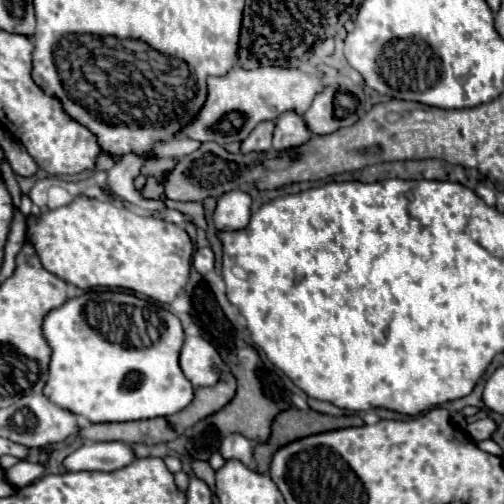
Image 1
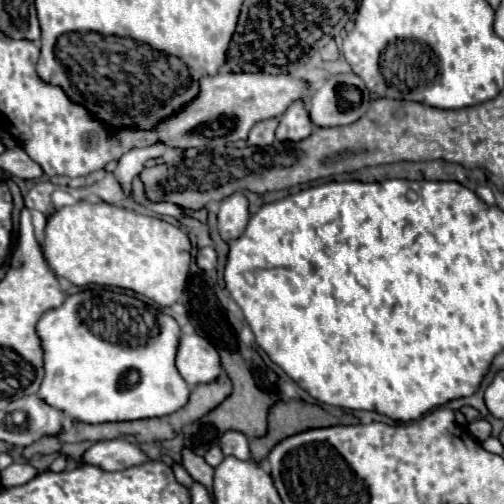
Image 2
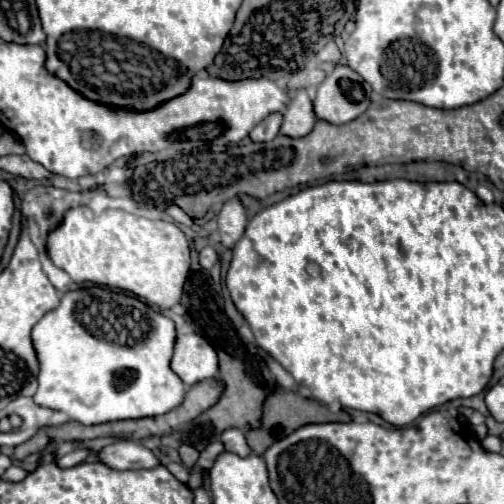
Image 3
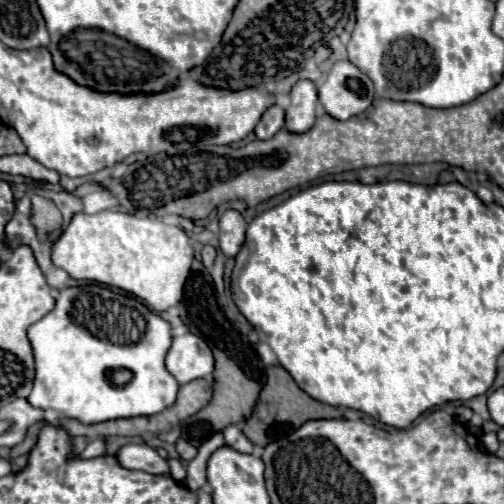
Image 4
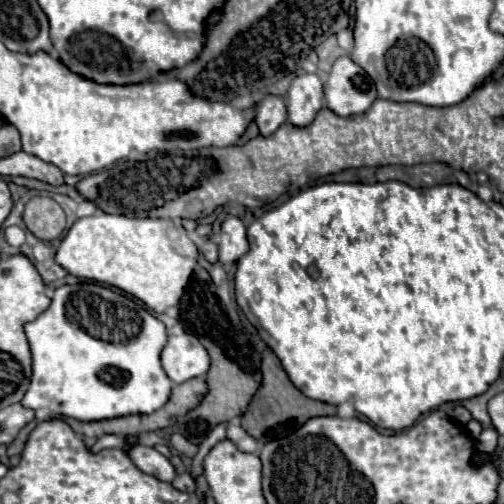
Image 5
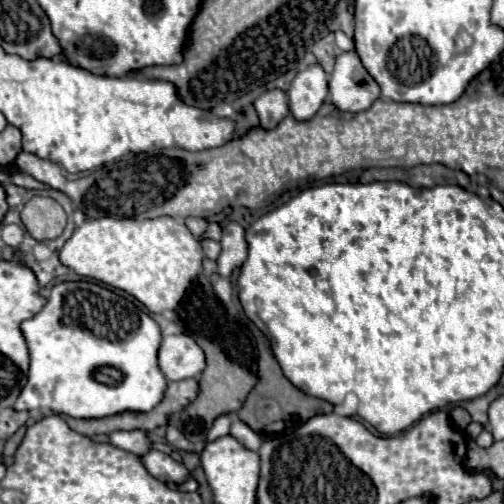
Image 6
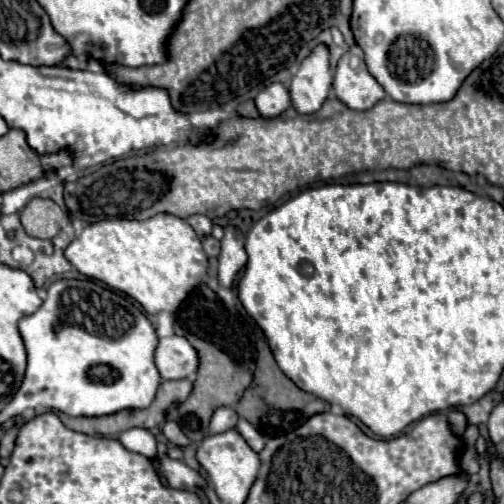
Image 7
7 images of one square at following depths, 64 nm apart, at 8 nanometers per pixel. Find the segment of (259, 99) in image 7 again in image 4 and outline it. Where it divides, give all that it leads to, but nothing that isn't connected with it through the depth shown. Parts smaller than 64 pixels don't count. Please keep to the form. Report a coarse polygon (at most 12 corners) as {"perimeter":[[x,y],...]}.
{"perimeter":[[272,104],[254,132],[260,140],[272,138],[284,126],[284,110]]}

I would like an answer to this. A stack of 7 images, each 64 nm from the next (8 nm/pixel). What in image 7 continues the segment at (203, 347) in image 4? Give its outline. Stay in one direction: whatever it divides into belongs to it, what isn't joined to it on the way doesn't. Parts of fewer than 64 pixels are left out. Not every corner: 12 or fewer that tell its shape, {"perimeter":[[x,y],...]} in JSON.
{"perimeter":[[182,336],[160,338],[154,360],[164,380],[190,378],[198,354]]}

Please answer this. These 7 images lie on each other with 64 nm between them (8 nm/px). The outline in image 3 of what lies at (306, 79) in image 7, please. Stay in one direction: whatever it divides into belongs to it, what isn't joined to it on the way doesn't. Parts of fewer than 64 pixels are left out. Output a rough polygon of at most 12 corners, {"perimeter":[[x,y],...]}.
{"perimeter":[[300,88],[290,100],[280,132],[306,136],[316,124],[312,98]]}

